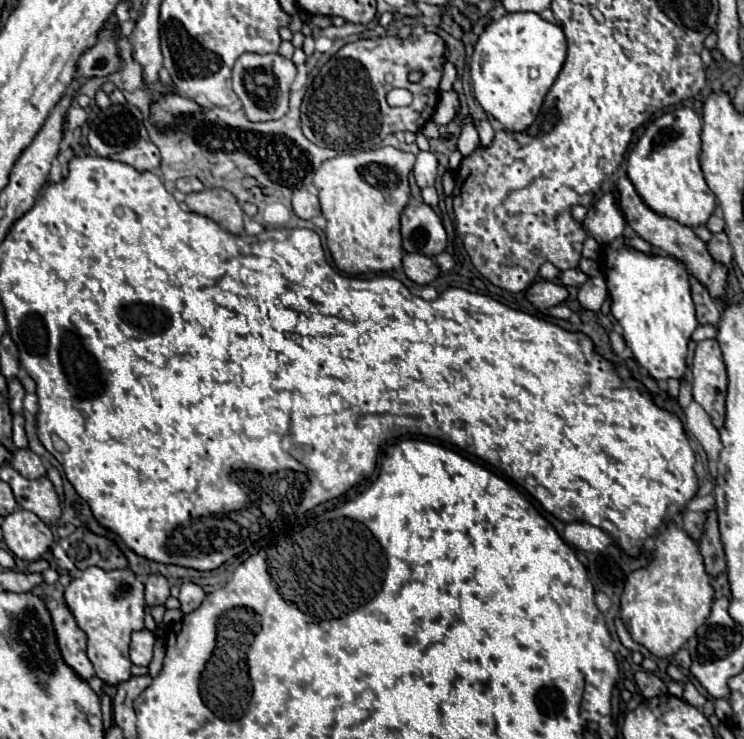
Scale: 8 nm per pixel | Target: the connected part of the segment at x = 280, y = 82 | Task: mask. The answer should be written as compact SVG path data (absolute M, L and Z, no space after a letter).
M244 53L242 57L238 57L232 69L232 89L242 101L242 109L248 121L254 121L254 123L274 121L284 117L288 113L288 95L290 95L290 85L294 77L296 77L294 63L278 53L268 53L268 55Z

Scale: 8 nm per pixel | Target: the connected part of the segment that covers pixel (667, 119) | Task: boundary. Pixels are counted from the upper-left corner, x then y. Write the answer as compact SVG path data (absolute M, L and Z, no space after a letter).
M690 107L668 111L646 127L628 155L628 177L644 197L644 203L688 227L706 223L716 205L716 197L700 173L700 125L700 117Z

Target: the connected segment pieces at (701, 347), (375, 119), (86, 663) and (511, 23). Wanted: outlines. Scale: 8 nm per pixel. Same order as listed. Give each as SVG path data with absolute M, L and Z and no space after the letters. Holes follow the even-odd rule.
M716 339L696 343L692 363L692 397L712 417L716 429L724 425L724 399L726 399L726 367Z
M436 33L410 35L406 39L400 37L376 37L376 39L360 39L344 45L336 55L332 55L326 65L320 69L316 79L312 81L304 101L302 101L302 133L318 147L328 147L338 153L348 151L364 151L376 149L380 141L396 131L412 131L416 133L424 127L436 109L438 103L438 85L442 79L444 65L444 39ZM414 69L422 69L424 77L420 83L408 83L408 73ZM394 87L404 87L414 95L412 105L408 107L388 107L386 95Z
M58 601L58 607L52 611L52 621L64 661L68 661L68 665L72 665L72 669L76 669L80 677L90 679L94 675L94 667L86 655L86 633L78 627L64 601Z
M506 13L490 21L474 45L470 75L476 101L508 131L526 131L536 119L542 101L558 77L566 57L562 29L538 13Z

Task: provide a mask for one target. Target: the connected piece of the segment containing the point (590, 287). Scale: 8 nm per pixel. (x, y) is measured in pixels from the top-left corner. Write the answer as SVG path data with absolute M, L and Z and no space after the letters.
M590 277L578 291L578 301L584 309L600 311L604 299L606 299L606 285L602 277Z

